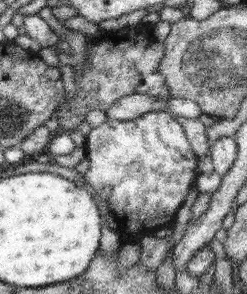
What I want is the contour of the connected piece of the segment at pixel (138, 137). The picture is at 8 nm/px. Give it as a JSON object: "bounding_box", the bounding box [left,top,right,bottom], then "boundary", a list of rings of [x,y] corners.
{"bounding_box":[83,111,198,244],"boundary":[[[164,111],[144,114],[132,122],[107,118],[85,136],[84,148],[90,162],[90,169],[83,175],[85,182],[96,192],[110,189],[107,203],[118,222],[122,244],[137,242],[144,235],[153,235],[156,228],[172,223],[198,176],[196,154],[182,128],[168,128],[170,118]]]}

